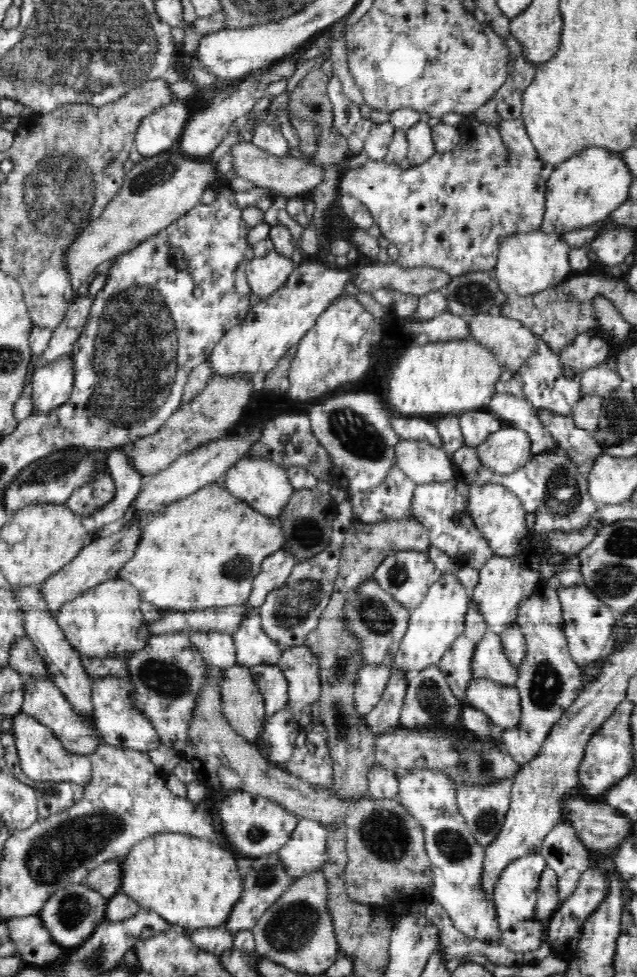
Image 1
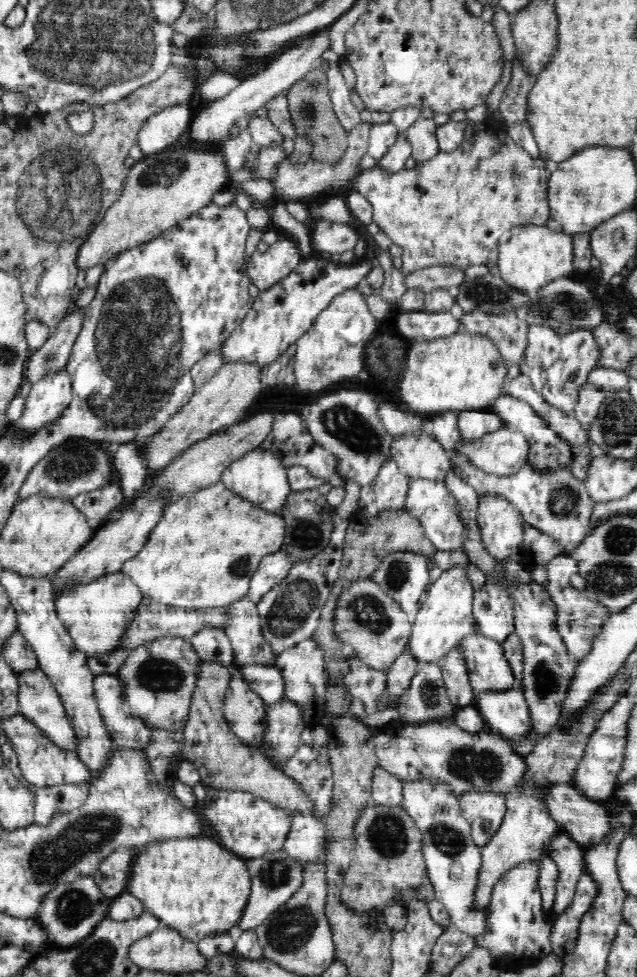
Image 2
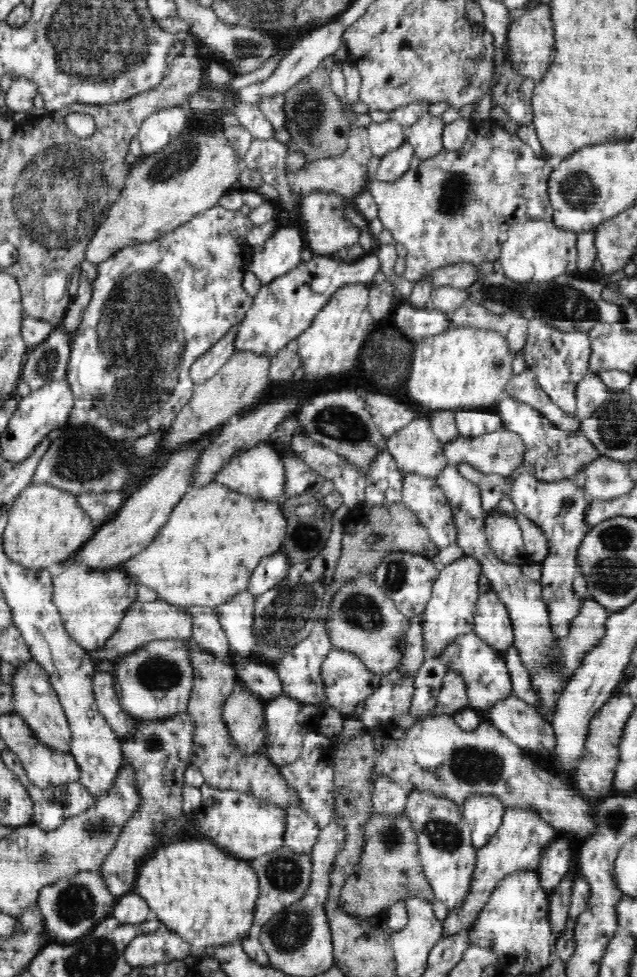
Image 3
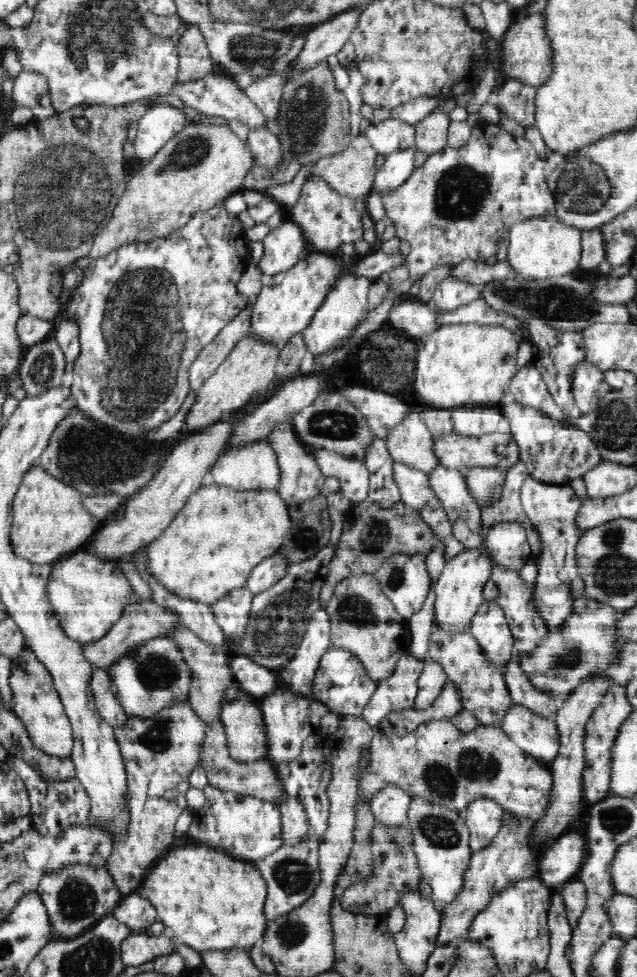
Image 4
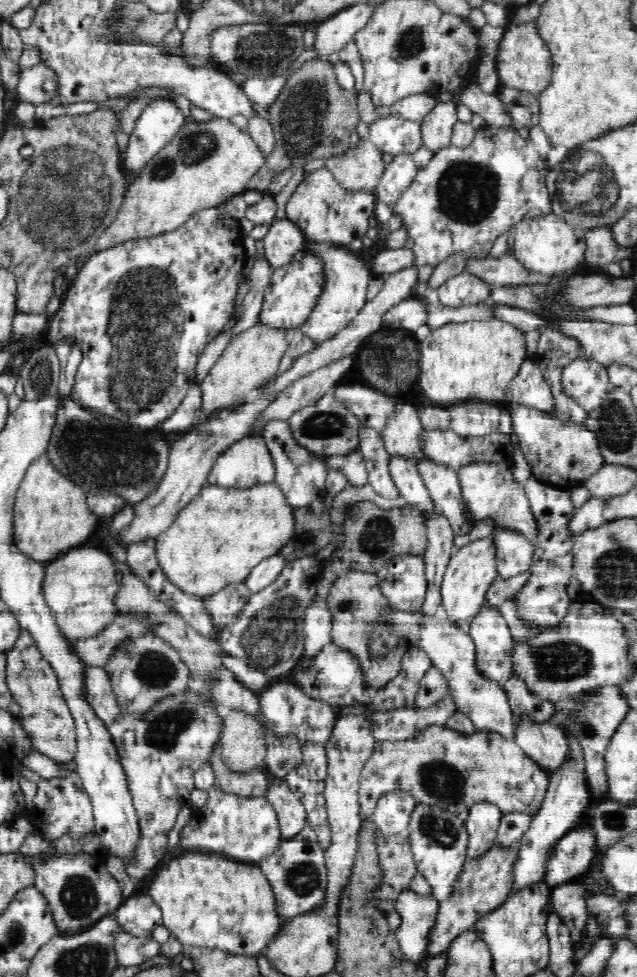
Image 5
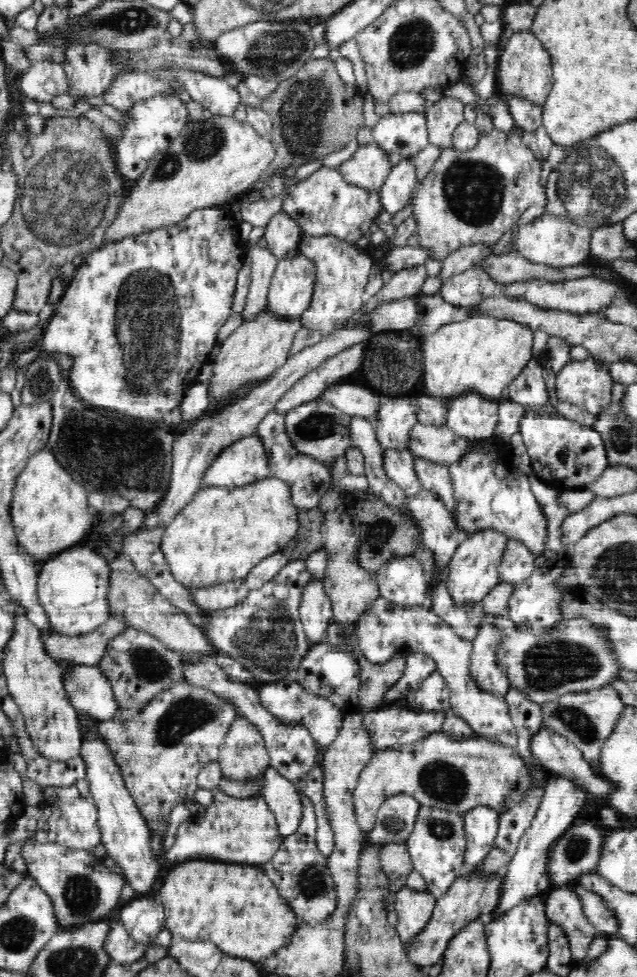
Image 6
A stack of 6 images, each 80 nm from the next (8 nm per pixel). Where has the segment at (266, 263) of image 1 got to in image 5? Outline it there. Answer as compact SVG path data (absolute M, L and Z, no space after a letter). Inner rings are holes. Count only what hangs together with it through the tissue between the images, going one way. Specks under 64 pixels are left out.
M287 217L275 219L263 238L265 259L276 269L294 261L303 251L306 238L302 230Z

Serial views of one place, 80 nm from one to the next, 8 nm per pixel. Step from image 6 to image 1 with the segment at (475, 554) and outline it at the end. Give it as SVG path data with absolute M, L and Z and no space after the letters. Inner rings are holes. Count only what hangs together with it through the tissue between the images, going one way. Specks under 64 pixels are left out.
M442 574L440 580L428 589L419 607L409 611L407 631L390 667L406 672L406 677L409 677L428 668L429 665L438 665L451 644L466 631L466 609L469 598L470 592L462 586L456 574Z

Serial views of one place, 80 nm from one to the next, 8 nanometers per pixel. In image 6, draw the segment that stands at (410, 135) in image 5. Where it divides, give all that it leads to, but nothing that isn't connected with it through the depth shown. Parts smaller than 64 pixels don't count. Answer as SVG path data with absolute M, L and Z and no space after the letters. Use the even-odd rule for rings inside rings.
M392 111L382 117L372 128L373 141L386 153L398 152L404 157L413 157L429 143L427 120L424 112Z

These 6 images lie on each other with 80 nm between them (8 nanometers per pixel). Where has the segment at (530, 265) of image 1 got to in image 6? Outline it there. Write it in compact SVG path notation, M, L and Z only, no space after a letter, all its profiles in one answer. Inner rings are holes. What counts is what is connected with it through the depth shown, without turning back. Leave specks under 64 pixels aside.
M544 213L530 224L522 224L518 228L516 245L518 254L536 264L546 264L550 268L564 268L591 261L591 234L593 230L573 224L568 218Z

